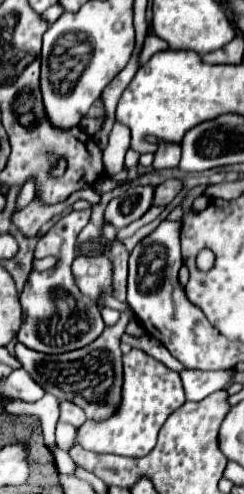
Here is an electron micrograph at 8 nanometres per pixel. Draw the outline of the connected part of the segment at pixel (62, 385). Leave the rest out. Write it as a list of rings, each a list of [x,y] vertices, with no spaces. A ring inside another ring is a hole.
[[[120,312],[120,320],[114,326],[108,326],[98,340],[82,350],[74,350],[70,354],[38,354],[34,350],[26,350],[22,344],[16,344],[16,358],[22,362],[22,368],[50,394],[60,400],[70,400],[84,410],[90,420],[102,422],[104,414],[110,414],[110,406],[118,406],[122,400],[122,352],[120,338],[132,320],[130,312]]]

